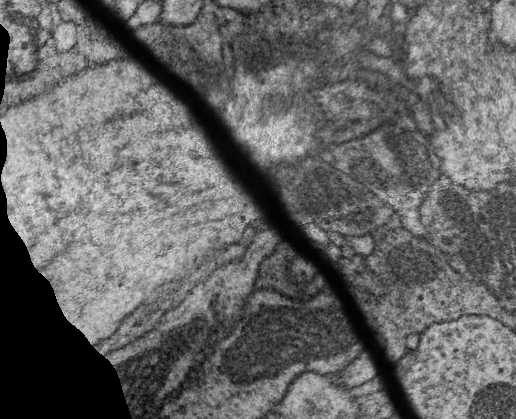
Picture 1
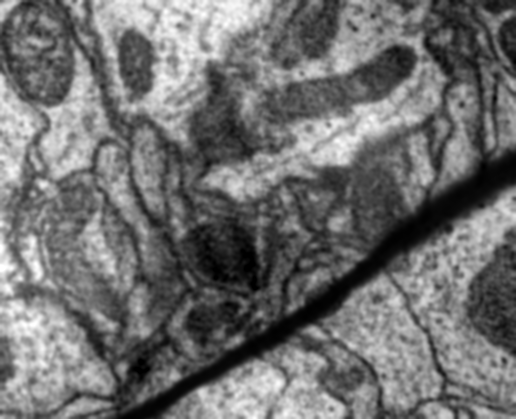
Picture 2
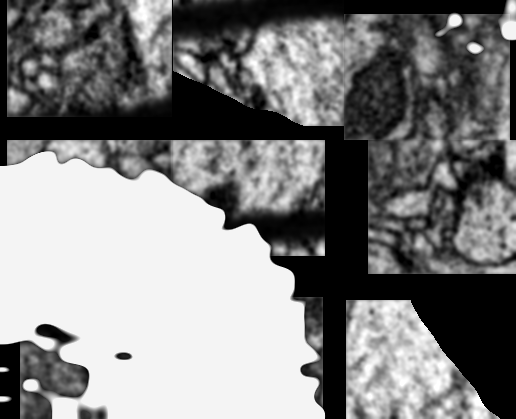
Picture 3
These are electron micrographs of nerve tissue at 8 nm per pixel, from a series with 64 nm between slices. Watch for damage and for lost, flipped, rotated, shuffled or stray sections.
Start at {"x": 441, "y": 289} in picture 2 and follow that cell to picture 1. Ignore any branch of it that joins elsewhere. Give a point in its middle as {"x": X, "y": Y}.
{"x": 470, "y": 398}

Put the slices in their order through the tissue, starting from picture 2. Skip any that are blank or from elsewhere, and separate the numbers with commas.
2, 3, 1

